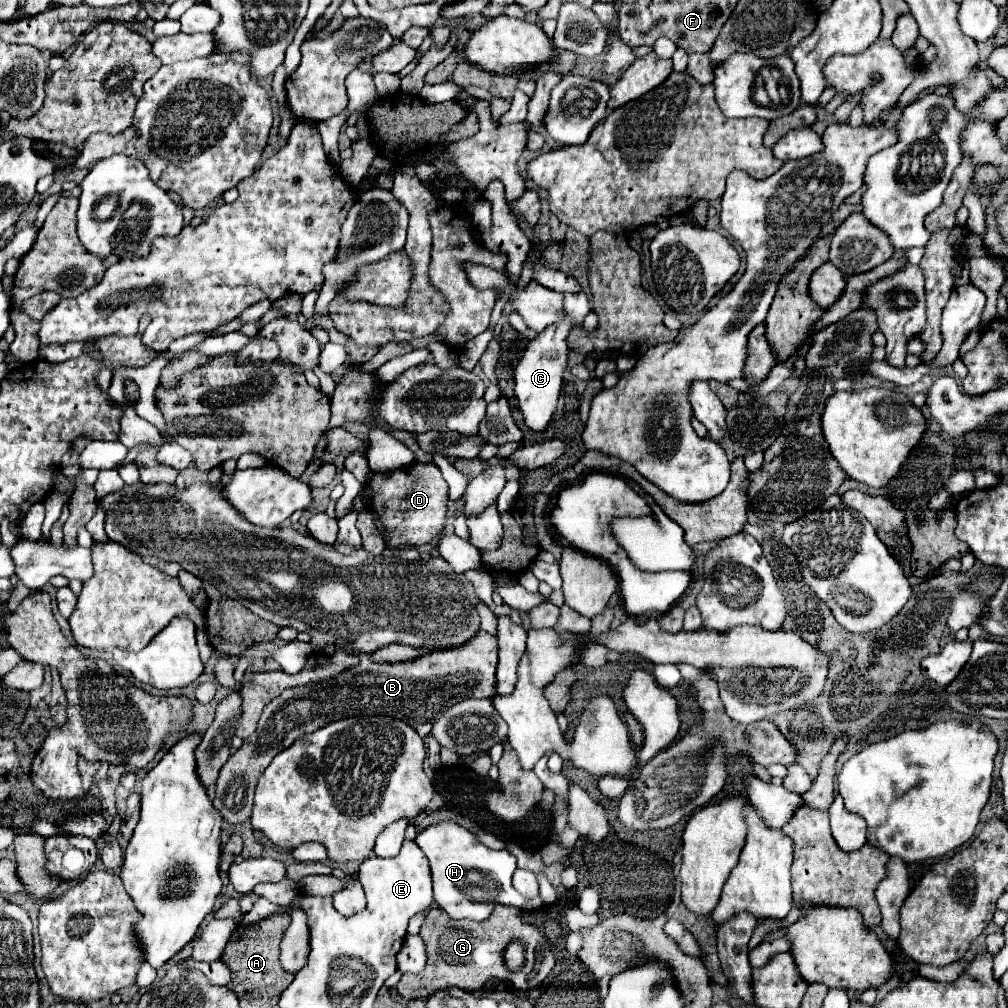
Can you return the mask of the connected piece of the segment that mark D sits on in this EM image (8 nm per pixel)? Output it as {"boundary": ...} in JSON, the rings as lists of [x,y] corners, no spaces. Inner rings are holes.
{"boundary":[[[415,462],[407,468],[397,468],[397,472],[371,474],[367,488],[371,488],[371,494],[365,506],[375,512],[375,524],[387,548],[423,546],[445,530],[449,486],[435,464]]]}

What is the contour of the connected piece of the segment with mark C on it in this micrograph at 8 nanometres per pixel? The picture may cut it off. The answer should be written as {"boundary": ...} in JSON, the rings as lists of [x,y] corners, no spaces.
{"boundary":[[[585,292],[565,294],[565,318],[563,318],[563,322],[549,326],[547,330],[537,334],[535,340],[527,342],[527,350],[523,352],[523,358],[515,368],[515,394],[519,400],[519,408],[523,412],[525,424],[531,430],[545,430],[553,412],[555,412],[557,398],[559,398],[559,392],[563,388],[563,374],[567,368],[567,354],[569,354],[565,338],[567,338],[569,330],[573,328],[573,324],[583,320],[589,314],[589,310],[591,308],[589,308]]]}

